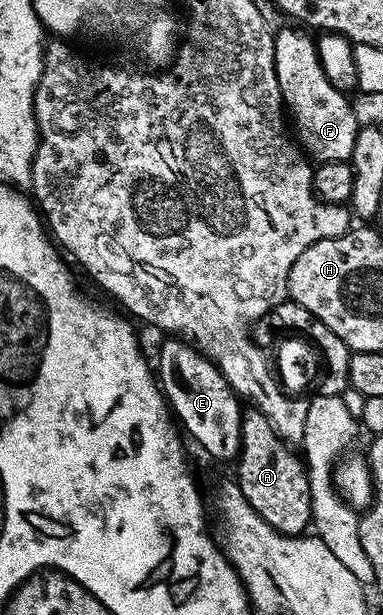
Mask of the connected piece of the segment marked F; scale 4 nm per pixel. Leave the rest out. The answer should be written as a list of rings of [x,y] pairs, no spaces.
[[[288,25],[290,26],[275,31],[274,64],[278,88],[295,141],[302,147],[305,155],[317,163],[348,162],[354,152],[358,129],[349,95],[326,76],[320,63],[320,54],[316,50],[316,42],[310,36],[312,34],[295,25]]]

